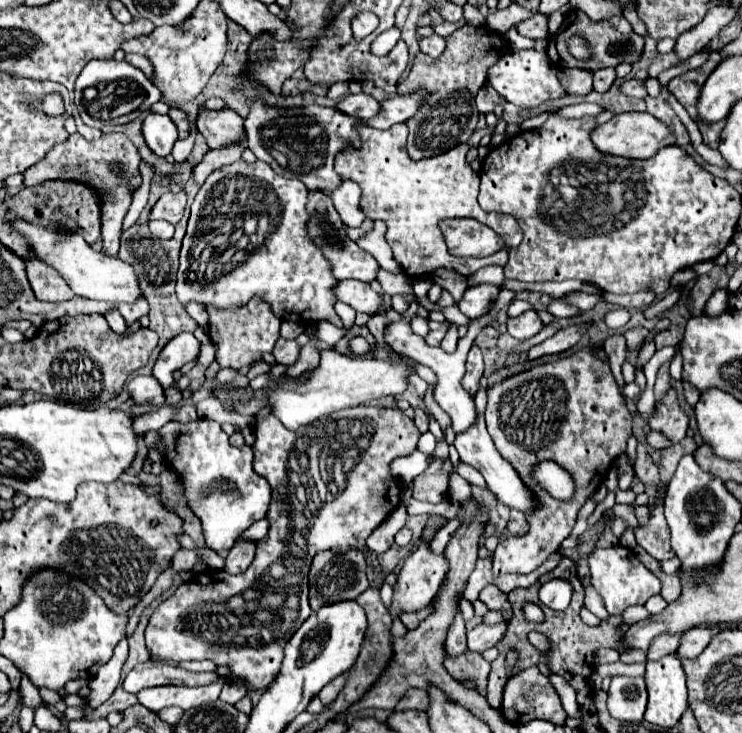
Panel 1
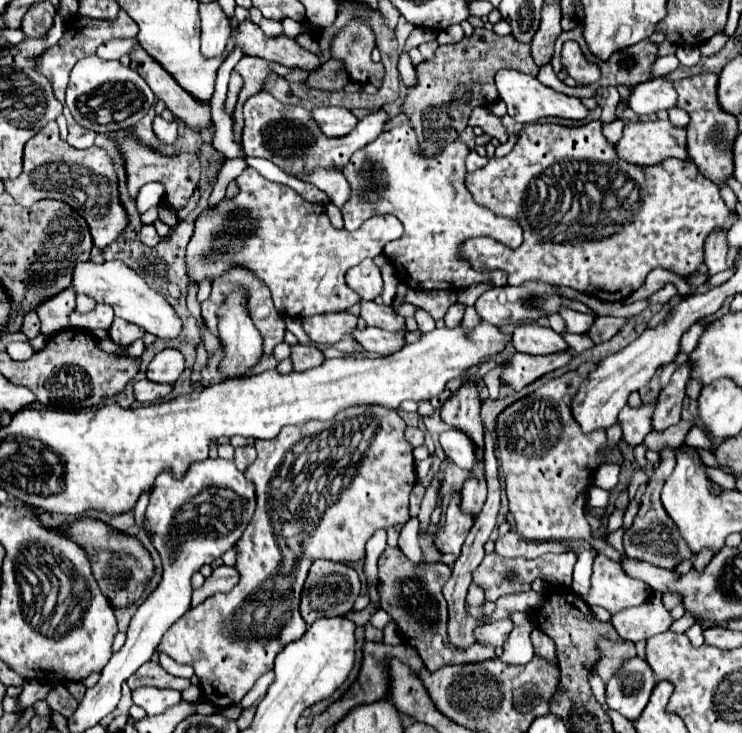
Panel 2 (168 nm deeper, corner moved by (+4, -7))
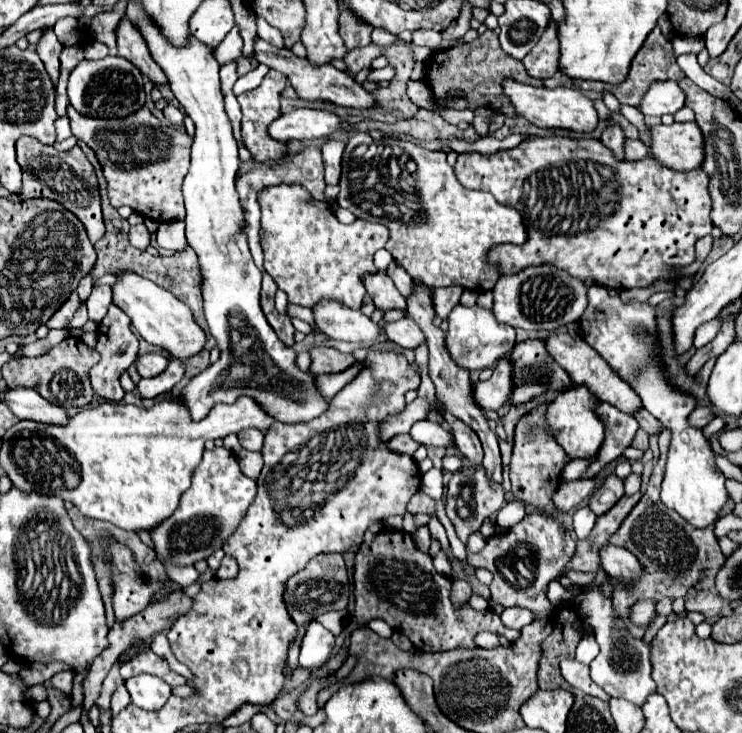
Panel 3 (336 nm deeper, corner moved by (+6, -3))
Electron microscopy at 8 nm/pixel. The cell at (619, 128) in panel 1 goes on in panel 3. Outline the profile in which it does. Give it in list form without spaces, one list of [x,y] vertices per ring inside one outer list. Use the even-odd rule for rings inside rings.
[[[673,123],[651,127],[651,155],[675,171],[693,171],[705,159],[703,137],[697,123]]]

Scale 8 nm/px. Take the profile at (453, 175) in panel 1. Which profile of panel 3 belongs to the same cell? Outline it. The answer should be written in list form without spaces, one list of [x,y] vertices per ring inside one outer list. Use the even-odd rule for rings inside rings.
[[[355,133],[355,135],[347,141],[347,147],[345,147],[345,153],[343,153],[343,171],[341,171],[339,187],[341,187],[341,191],[339,191],[339,195],[337,195],[339,207],[349,209],[349,211],[355,213],[355,217],[359,217],[359,219],[377,221],[377,223],[385,225],[385,227],[389,229],[389,241],[385,243],[385,249],[393,255],[393,259],[395,259],[399,265],[405,267],[405,271],[407,271],[413,279],[421,279],[423,283],[427,283],[429,287],[435,287],[435,289],[437,289],[437,287],[449,287],[449,285],[461,285],[461,287],[473,289],[473,291],[491,291],[493,285],[497,283],[497,279],[499,279],[503,273],[501,273],[501,269],[497,269],[497,265],[489,265],[489,261],[487,261],[489,249],[495,247],[495,245],[501,245],[501,243],[523,245],[523,243],[527,241],[527,229],[525,229],[523,219],[521,219],[521,213],[519,213],[517,209],[497,203],[497,199],[495,199],[491,193],[465,189],[465,187],[457,181],[455,171],[453,171],[453,167],[447,163],[443,151],[425,151],[425,149],[413,145],[411,141],[403,141],[403,139],[395,139],[395,137],[389,137],[389,139],[383,139],[383,141],[375,141],[375,139],[369,137],[367,133]]]

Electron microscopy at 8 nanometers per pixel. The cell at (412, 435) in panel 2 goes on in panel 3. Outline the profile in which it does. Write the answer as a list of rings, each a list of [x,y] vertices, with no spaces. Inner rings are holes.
[[[397,435],[397,437],[393,437],[393,439],[387,443],[387,447],[389,447],[389,449],[393,449],[393,451],[397,451],[397,453],[413,455],[413,453],[417,451],[419,443],[417,443],[417,441],[413,441],[409,435]]]

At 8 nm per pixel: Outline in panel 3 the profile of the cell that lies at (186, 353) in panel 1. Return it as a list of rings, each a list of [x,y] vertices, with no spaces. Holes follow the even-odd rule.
[[[143,353],[143,355],[137,355],[137,373],[141,377],[155,377],[159,375],[161,371],[165,371],[169,359],[163,357],[161,353]]]

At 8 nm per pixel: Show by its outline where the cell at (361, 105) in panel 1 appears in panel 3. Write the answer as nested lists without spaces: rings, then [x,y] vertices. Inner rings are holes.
[[[293,109],[287,115],[277,117],[273,125],[269,125],[269,137],[275,141],[311,141],[311,139],[327,139],[339,127],[339,117],[327,111],[315,109]]]

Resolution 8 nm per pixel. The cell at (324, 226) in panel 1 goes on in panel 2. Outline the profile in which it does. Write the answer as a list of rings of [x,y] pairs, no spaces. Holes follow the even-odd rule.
[[[373,259],[361,261],[357,267],[351,267],[351,269],[347,271],[345,281],[347,281],[347,285],[349,285],[351,289],[355,289],[355,293],[357,293],[361,299],[373,301],[375,297],[381,295],[381,287],[383,287],[381,271],[379,271],[379,267],[373,263]]]

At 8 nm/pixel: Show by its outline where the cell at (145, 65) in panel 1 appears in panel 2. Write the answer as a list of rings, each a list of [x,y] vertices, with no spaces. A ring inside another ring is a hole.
[[[141,47],[131,53],[131,69],[135,69],[151,87],[157,99],[165,103],[167,109],[173,111],[187,127],[191,129],[207,129],[213,125],[211,105],[203,105],[203,101],[195,101],[191,93],[187,93],[169,73]]]

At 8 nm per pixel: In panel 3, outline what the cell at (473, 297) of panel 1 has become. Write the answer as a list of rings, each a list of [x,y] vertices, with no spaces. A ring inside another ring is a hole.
[[[531,265],[519,273],[503,275],[497,281],[493,295],[493,313],[497,321],[529,331],[557,331],[567,323],[577,323],[587,307],[587,285],[569,277],[569,273],[555,265]]]

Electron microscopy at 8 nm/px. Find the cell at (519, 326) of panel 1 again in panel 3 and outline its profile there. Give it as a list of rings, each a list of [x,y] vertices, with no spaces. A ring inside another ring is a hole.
[[[559,333],[559,335],[551,335],[547,341],[547,351],[549,355],[561,365],[565,367],[565,371],[569,373],[569,377],[575,381],[575,385],[585,385],[593,397],[597,397],[599,401],[607,401],[611,405],[615,405],[619,411],[627,413],[627,415],[635,415],[637,409],[641,409],[641,399],[639,395],[625,383],[621,381],[611,369],[609,365],[597,355],[595,349],[591,349],[583,339],[573,339],[567,333]]]

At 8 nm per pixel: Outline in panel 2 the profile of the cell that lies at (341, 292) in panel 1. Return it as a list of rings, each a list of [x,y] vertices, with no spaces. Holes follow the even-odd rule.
[[[359,301],[361,317],[365,319],[367,327],[381,327],[387,331],[399,331],[405,327],[405,319],[393,311],[393,307],[377,305],[375,301]]]

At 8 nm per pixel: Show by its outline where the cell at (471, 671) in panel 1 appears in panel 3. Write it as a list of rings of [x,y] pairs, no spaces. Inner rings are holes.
[[[381,531],[375,535],[375,539],[367,545],[363,543],[359,551],[355,551],[355,573],[353,573],[353,585],[355,585],[355,613],[353,621],[369,623],[371,619],[383,619],[391,629],[407,635],[411,643],[421,651],[449,651],[459,647],[475,647],[473,637],[479,631],[495,631],[497,635],[507,637],[509,641],[517,641],[521,631],[507,629],[501,619],[493,611],[475,611],[469,605],[453,605],[451,603],[451,579],[445,575],[439,575],[433,567],[433,559],[425,553],[421,553],[415,547],[415,541],[405,531]]]

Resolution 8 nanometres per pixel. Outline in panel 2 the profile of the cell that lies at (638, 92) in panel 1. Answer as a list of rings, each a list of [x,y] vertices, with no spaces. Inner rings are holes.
[[[651,79],[647,83],[639,83],[629,99],[629,107],[637,115],[657,113],[659,109],[671,109],[677,105],[677,93],[673,85],[665,79]]]

